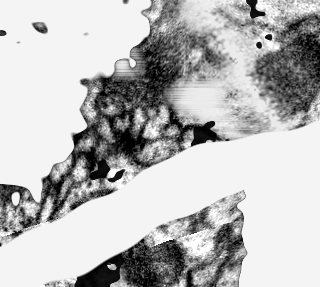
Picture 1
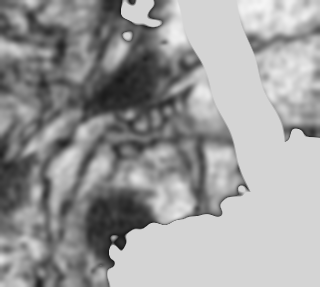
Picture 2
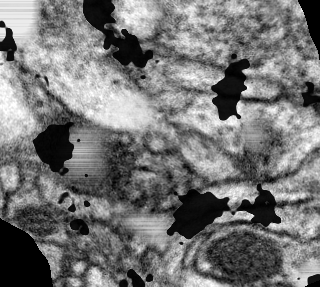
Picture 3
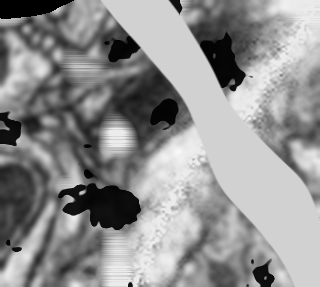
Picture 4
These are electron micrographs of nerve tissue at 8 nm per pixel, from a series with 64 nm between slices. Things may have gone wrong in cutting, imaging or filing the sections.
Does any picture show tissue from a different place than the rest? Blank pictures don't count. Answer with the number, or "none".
none

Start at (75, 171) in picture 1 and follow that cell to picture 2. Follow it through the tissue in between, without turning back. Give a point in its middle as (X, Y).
(105, 156)

